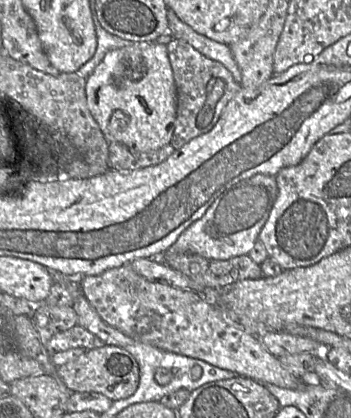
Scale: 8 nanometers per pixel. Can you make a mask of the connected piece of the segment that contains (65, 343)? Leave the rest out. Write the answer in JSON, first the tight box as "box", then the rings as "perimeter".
{"box":[45,325,105,355],"perimeter":[[[80,325],[56,333],[51,337],[45,348],[45,355],[65,351],[71,348],[83,348],[92,350],[105,345],[96,335],[90,333]]]}

